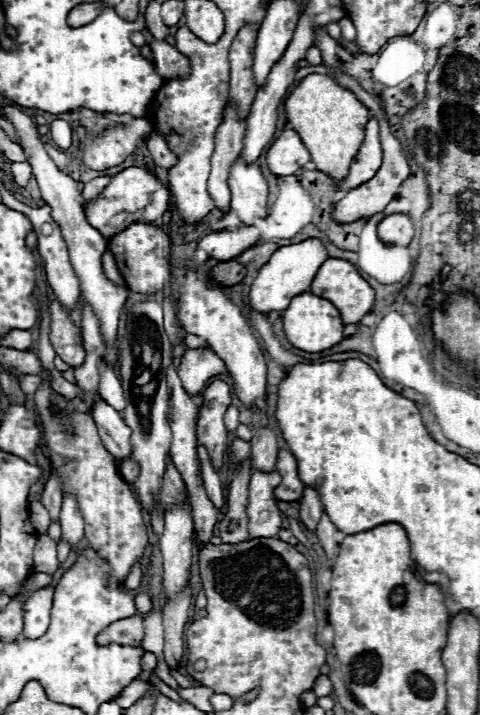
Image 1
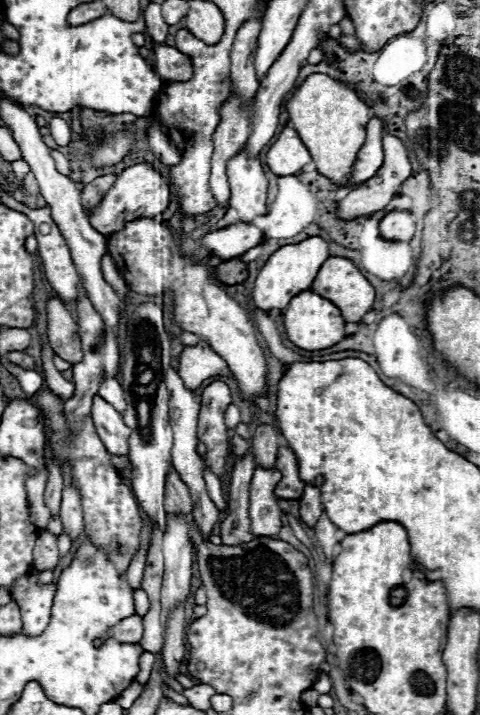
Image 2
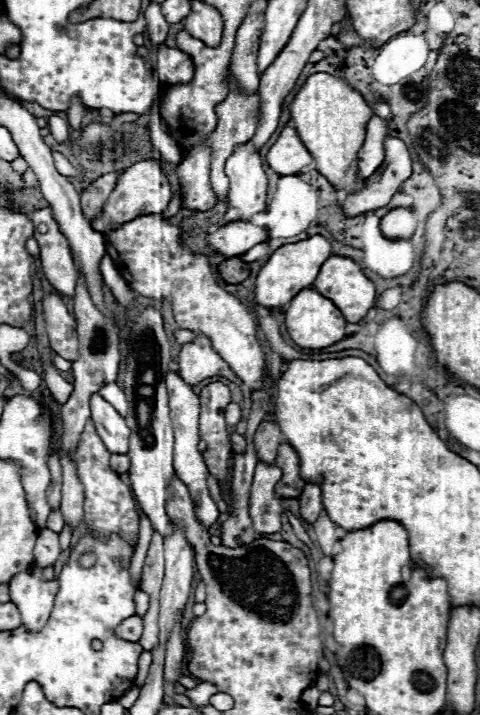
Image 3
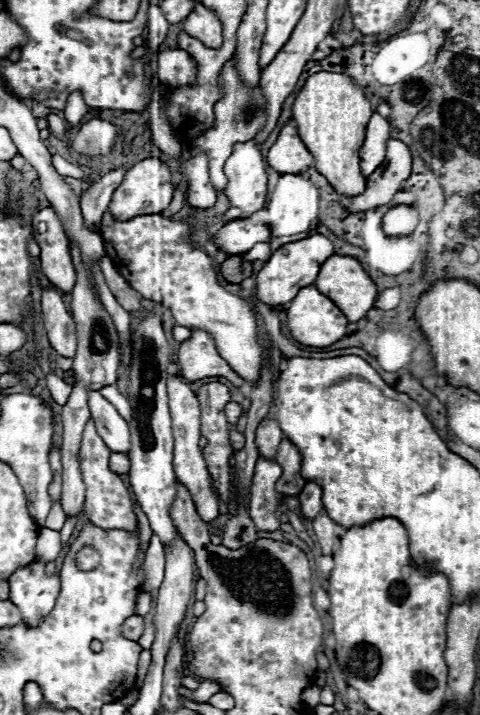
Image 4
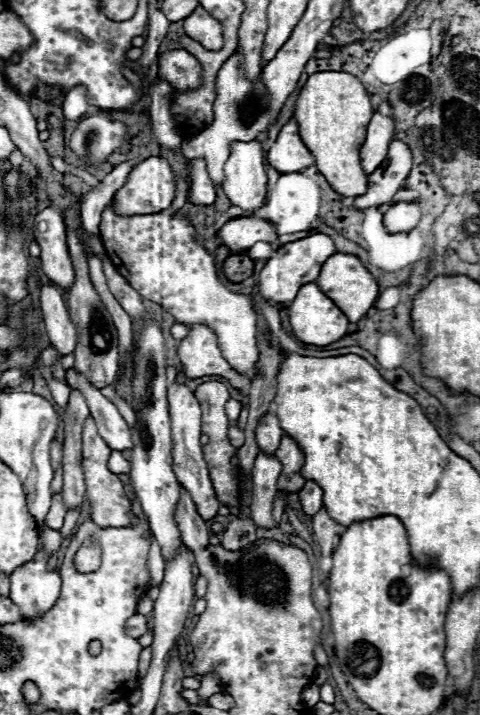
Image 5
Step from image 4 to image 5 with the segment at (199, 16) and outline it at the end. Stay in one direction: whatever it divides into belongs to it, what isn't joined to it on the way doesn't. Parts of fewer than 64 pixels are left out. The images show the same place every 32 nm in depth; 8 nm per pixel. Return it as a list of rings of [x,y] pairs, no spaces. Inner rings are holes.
[[[198,6],[186,20],[184,20],[184,32],[198,40],[208,50],[220,50],[222,48],[222,26],[220,22],[206,12],[202,6]]]

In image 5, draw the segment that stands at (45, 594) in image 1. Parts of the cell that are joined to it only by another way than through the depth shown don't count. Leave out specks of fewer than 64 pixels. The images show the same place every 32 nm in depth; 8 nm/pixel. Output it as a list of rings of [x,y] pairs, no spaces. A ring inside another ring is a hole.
[[[38,552],[34,560],[10,574],[10,598],[20,608],[24,620],[46,614],[60,596],[60,574],[46,570],[46,556]]]

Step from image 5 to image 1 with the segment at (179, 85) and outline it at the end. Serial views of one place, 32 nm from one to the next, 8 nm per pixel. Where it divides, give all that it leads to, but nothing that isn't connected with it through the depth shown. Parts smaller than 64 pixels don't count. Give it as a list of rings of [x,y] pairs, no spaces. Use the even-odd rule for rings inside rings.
[[[148,28],[142,30],[142,34],[146,36],[148,46],[152,48],[154,54],[154,64],[156,70],[166,78],[186,78],[190,74],[190,62],[186,56],[182,56],[174,46],[170,46],[166,40],[156,40],[152,38],[152,34],[148,32]]]

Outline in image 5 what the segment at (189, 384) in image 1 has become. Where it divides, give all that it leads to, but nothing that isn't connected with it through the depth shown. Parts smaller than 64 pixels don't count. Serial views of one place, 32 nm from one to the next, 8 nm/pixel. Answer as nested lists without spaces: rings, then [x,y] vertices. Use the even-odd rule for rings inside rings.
[[[190,326],[188,336],[178,346],[178,358],[182,362],[186,378],[204,378],[204,376],[222,376],[234,388],[244,390],[250,386],[250,380],[238,374],[220,354],[216,336],[206,326]]]

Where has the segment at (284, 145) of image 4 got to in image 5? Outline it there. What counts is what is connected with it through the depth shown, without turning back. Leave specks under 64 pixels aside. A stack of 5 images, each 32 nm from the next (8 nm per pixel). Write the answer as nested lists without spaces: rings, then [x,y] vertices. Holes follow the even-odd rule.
[[[290,120],[278,134],[278,140],[274,142],[274,146],[268,150],[268,164],[282,172],[282,174],[290,174],[290,172],[302,172],[308,166],[314,166],[314,156],[310,154],[310,150],[304,146],[304,142],[300,140],[298,134],[298,126],[294,120]]]

